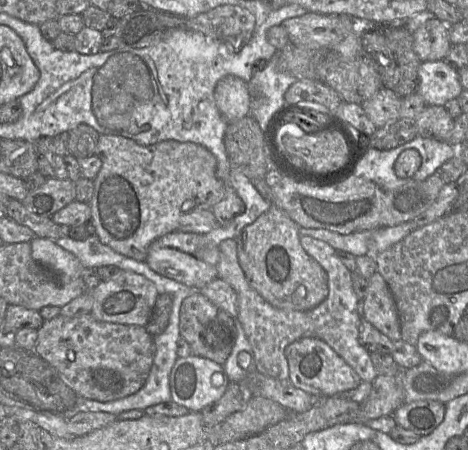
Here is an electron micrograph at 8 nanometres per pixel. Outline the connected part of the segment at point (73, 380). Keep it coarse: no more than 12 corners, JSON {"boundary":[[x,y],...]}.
{"boundary":[[59,314],[34,351],[79,397],[109,402],[145,384],[143,326]]}

